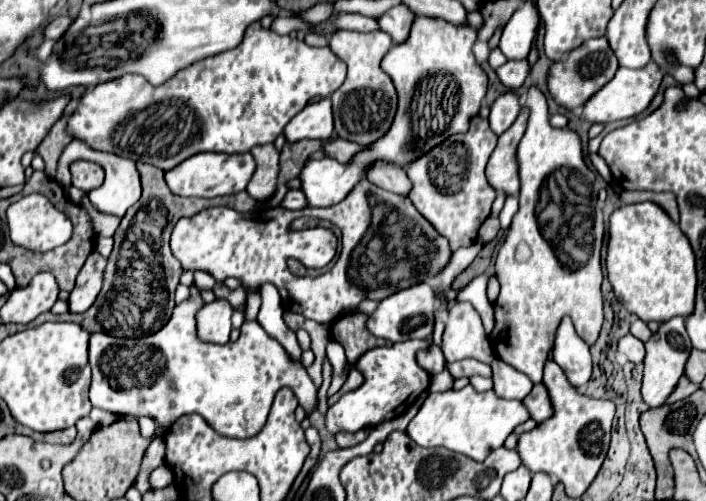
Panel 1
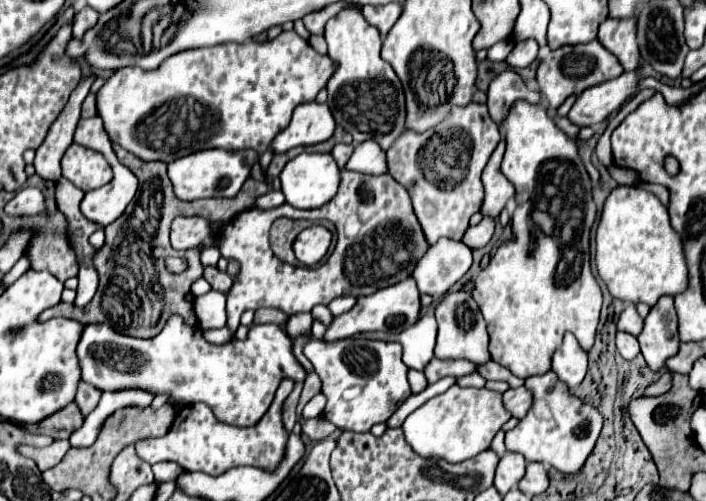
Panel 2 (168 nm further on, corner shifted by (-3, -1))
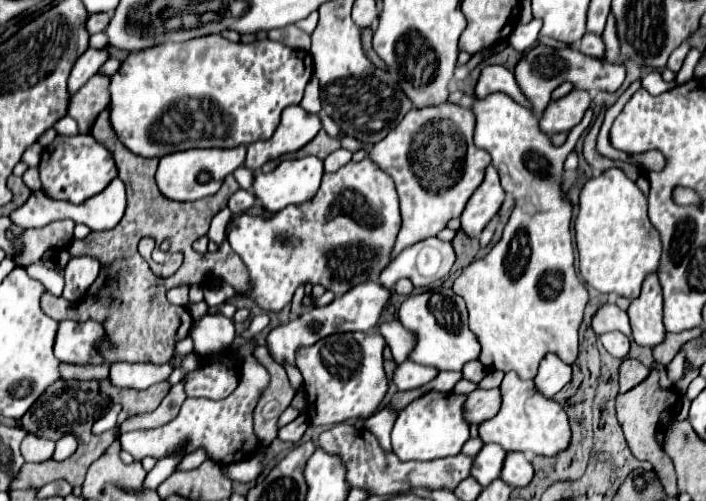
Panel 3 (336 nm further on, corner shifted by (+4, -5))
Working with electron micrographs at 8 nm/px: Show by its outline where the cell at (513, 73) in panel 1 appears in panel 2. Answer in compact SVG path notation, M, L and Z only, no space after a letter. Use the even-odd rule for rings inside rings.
M533 39L519 41L515 43L515 49L511 51L511 55L507 57L507 65L511 69L525 69L535 61L537 51L539 51L539 45Z

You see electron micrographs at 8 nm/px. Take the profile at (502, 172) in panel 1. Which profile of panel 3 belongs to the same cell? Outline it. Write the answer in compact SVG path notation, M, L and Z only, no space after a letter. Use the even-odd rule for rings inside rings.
M490 165L486 169L486 177L480 189L476 189L464 213L460 215L460 229L466 233L466 237L478 237L486 227L486 223L498 213L502 201L504 201L504 189L500 187L496 169Z

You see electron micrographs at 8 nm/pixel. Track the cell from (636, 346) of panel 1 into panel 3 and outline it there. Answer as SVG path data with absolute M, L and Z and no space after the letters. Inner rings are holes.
M616 331L604 333L604 335L600 335L600 341L602 341L604 349L606 349L610 355L614 355L614 357L618 357L618 359L624 359L624 357L628 355L630 339L628 339L624 333L616 333Z

